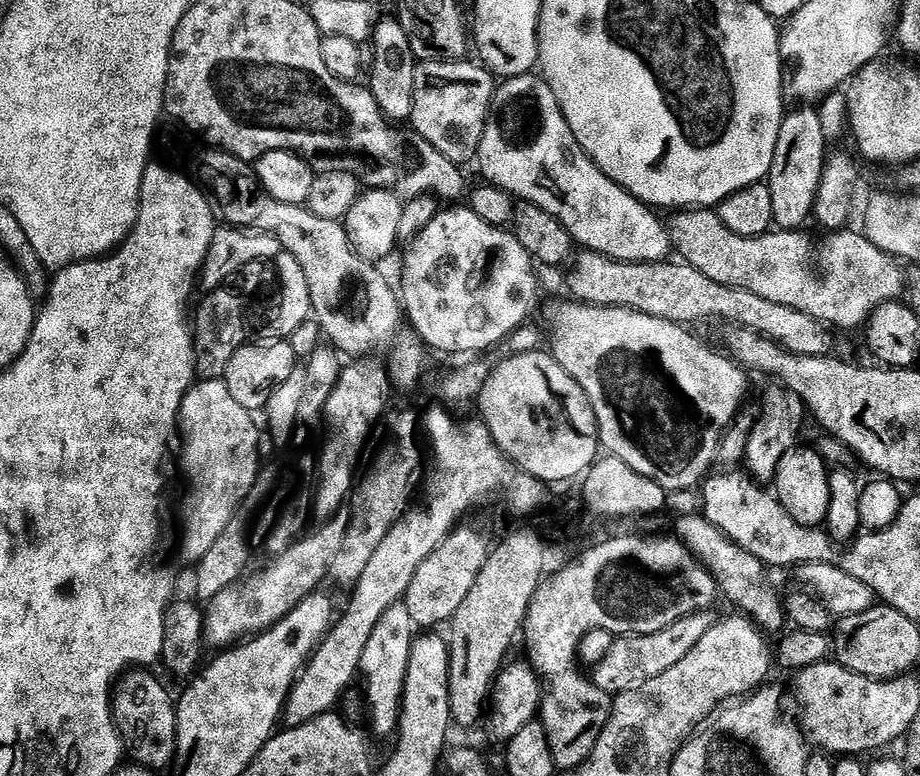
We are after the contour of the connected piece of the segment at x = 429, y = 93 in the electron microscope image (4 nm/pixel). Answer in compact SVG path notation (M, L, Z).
M471 59L462 60L424 60L416 69L414 78L414 106L410 121L411 131L417 132L434 150L446 154L454 163L464 166L467 160L475 161L480 151L480 139L484 133L484 124L488 121L488 112L492 109L492 93L494 91L493 73L483 64Z

